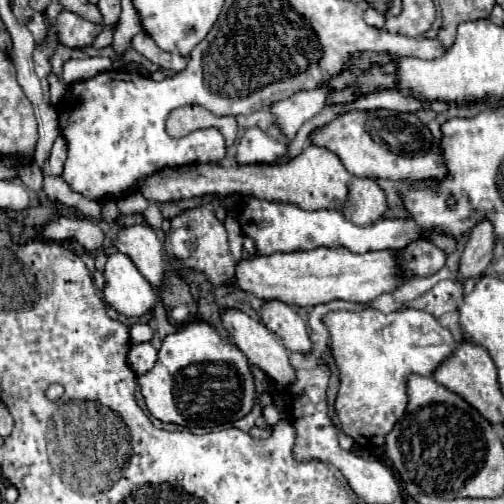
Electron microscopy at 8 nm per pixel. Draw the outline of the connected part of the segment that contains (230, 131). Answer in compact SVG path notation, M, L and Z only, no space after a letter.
M210 115L210 125L216 127L216 129L220 129L220 133L224 135L228 147L234 143L236 133L238 133L236 117L216 117L216 115Z

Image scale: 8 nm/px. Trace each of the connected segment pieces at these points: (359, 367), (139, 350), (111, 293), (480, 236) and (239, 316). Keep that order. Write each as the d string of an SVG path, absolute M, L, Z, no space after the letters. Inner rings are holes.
M374 307L360 311L342 309L326 313L324 325L330 333L330 351L340 373L340 389L334 403L340 431L354 439L366 437L374 445L384 445L384 437L406 411L406 377L412 373L432 375L452 355L456 339L422 309L394 313L380 313Z
M152 343L132 345L132 349L128 353L128 363L136 371L136 375L142 375L142 373L146 373L146 371L150 371L154 367L156 349L152 347Z
M124 253L108 255L104 279L104 301L126 317L140 317L148 313L158 301L152 285L142 277L132 259Z
M482 219L480 223L476 223L462 251L460 281L468 277L480 277L486 271L486 267L492 261L494 243L496 243L496 235L494 235L492 223L488 219Z
M222 309L220 311L220 319L222 319L224 329L232 335L234 343L250 359L252 365L260 367L268 377L272 377L280 385L288 385L288 383L294 381L294 369L290 367L288 351L284 349L284 345L280 343L280 339L272 331L268 331L260 321L252 319L250 315L246 315L246 313L238 311L238 309Z

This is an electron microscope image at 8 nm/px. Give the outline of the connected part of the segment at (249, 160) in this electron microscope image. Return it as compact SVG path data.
M246 129L236 151L236 161L240 165L256 163L274 163L288 151L286 143L268 137L260 129Z

